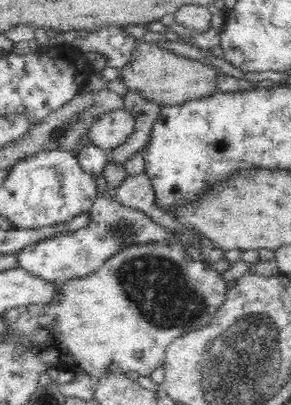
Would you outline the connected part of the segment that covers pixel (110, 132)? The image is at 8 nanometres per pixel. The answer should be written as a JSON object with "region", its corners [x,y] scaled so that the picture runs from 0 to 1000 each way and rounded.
{"region":[[[436,269],[361,279],[306,316],[299,348],[371,383],[388,368],[436,353],[467,311],[467,289]]]}

